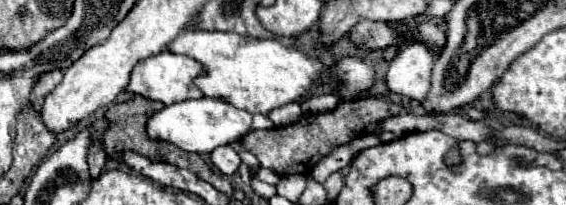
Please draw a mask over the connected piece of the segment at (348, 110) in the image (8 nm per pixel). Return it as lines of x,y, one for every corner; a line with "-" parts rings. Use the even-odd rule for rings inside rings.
364,98
354,104
340,104
330,112
304,114
296,124
270,130
254,130
244,136
244,146
260,160
260,164
280,176
308,174
320,158
324,158
334,146
348,144
364,134
366,124
388,118
388,102
384,98

